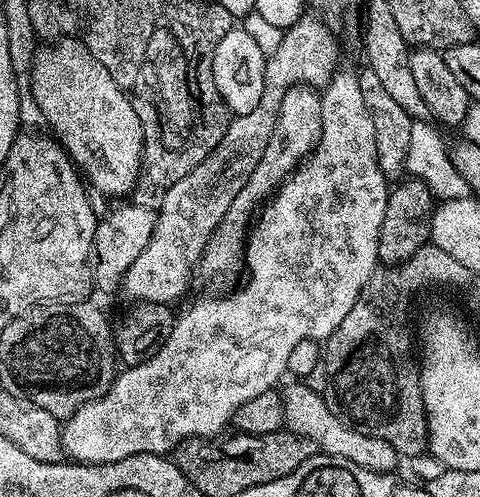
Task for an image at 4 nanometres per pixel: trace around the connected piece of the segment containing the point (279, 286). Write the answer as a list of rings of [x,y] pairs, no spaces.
[[[345,67],[339,68],[321,90],[320,100],[322,102],[322,130],[320,139],[314,146],[314,152],[278,186],[272,199],[267,200],[261,206],[260,212],[249,230],[244,244],[244,269],[246,274],[250,272],[246,277],[246,285],[240,286],[235,293],[230,293],[227,297],[206,297],[203,301],[192,302],[183,313],[177,314],[168,339],[159,349],[155,349],[148,360],[133,367],[123,368],[115,376],[114,382],[110,384],[108,391],[102,397],[84,403],[65,418],[60,429],[62,451],[71,462],[91,465],[92,463],[112,463],[116,459],[124,459],[128,455],[140,455],[141,453],[166,455],[177,449],[178,444],[188,440],[189,437],[213,438],[215,435],[221,434],[218,432],[225,425],[229,426],[233,422],[234,412],[240,407],[244,407],[244,403],[248,403],[248,399],[256,399],[256,395],[275,388],[279,384],[277,381],[284,377],[288,355],[292,352],[292,347],[296,347],[296,343],[301,343],[304,339],[321,342],[330,337],[332,331],[336,331],[336,327],[340,327],[340,319],[344,319],[344,315],[348,315],[348,311],[352,311],[352,303],[356,303],[360,291],[380,265],[378,236],[380,235],[380,223],[384,223],[388,179],[380,171],[380,163],[376,155],[376,131],[372,127],[372,119],[368,107],[364,103],[364,95],[360,95],[358,73],[355,70],[345,69]]]

